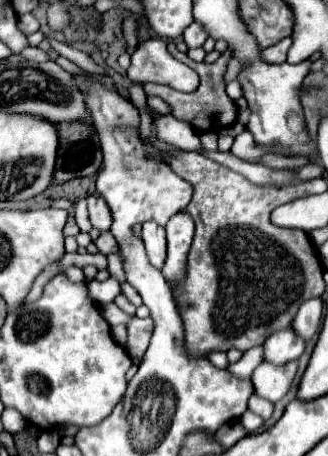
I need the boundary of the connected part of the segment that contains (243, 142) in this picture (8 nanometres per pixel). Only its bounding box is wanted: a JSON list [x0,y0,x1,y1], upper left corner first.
[231,130,273,160]

